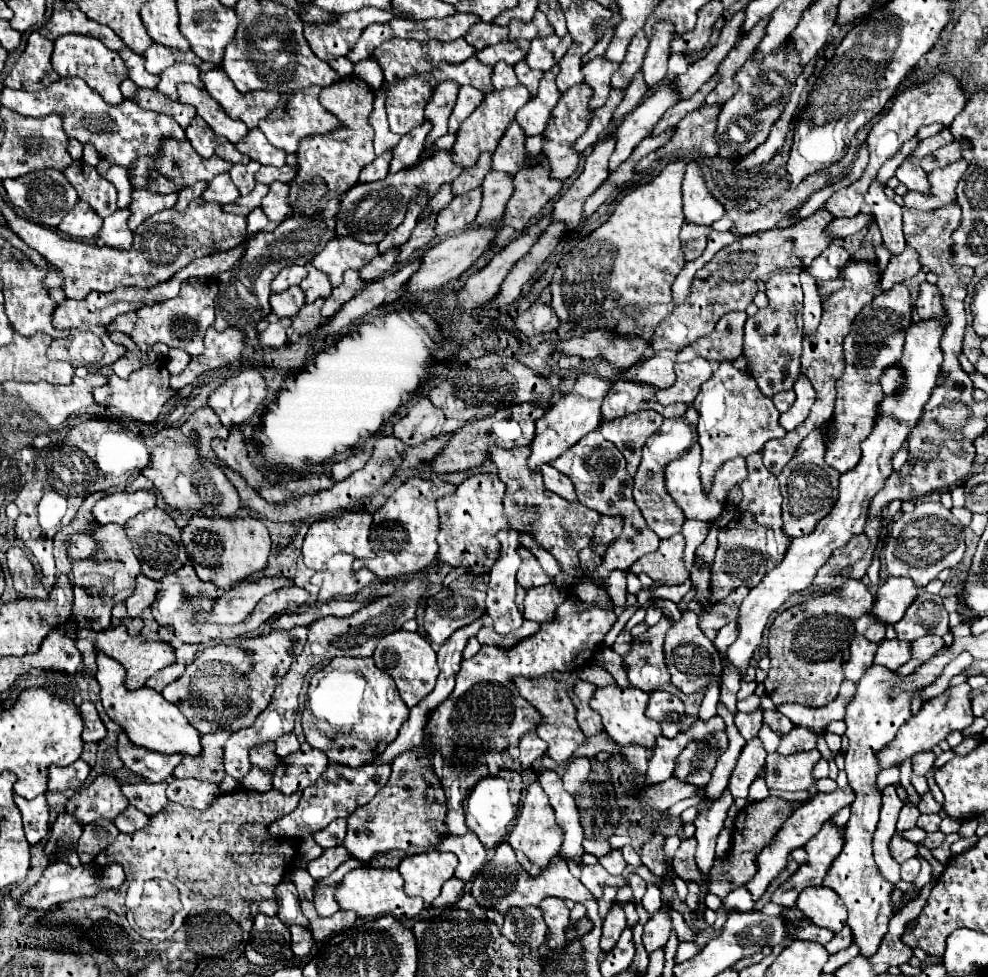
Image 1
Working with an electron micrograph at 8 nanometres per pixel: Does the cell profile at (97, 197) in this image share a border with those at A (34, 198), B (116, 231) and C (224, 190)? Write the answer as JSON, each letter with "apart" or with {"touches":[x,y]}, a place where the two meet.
{"A":{"touches":[71,185]},"B":{"touches":[111,214]},"C":"apart"}

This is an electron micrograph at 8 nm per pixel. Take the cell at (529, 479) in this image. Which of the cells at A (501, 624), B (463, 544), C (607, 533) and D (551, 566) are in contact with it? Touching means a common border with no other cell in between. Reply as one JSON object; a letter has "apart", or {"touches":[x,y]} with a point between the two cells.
{"A":{"touches":[516,531]},"B":{"touches":[503,506]},"C":{"touches":[594,527]},"D":{"touches":[545,549]}}

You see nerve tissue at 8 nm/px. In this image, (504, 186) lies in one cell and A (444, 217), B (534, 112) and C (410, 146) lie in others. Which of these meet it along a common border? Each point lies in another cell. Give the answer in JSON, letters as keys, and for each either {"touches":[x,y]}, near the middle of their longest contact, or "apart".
{"A":{"touches":[479,205]},"B":"apart","C":"apart"}

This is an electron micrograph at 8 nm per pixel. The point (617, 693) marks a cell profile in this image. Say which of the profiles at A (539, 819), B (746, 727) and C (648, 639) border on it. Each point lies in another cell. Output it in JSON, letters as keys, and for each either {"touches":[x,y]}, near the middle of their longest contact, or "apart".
{"A":"apart","B":"apart","C":{"touches":[640,689]}}

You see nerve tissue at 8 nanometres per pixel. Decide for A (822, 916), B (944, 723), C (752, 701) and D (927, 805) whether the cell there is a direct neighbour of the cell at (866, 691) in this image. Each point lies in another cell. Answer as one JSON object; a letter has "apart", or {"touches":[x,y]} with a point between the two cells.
{"A":{"touches":[839,899]},"B":{"touches":[889,742]},"C":"apart","D":"apart"}

